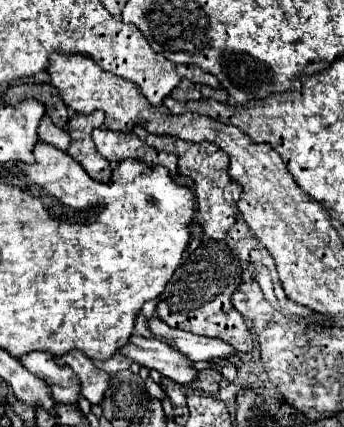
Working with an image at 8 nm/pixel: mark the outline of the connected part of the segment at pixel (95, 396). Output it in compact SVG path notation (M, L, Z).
M72 350L56 360L60 366L70 366L78 378L80 378L80 392L90 404L100 404L104 398L104 392L108 388L108 374L92 364L88 356L84 356L80 350Z

